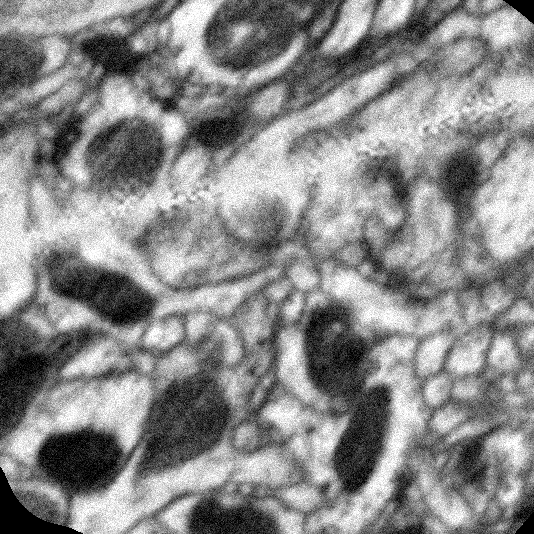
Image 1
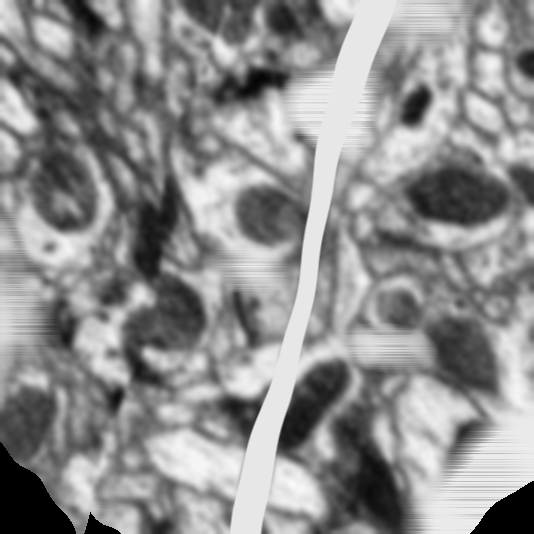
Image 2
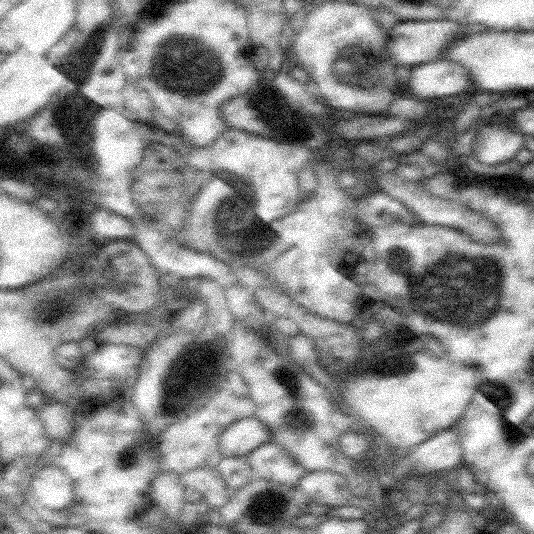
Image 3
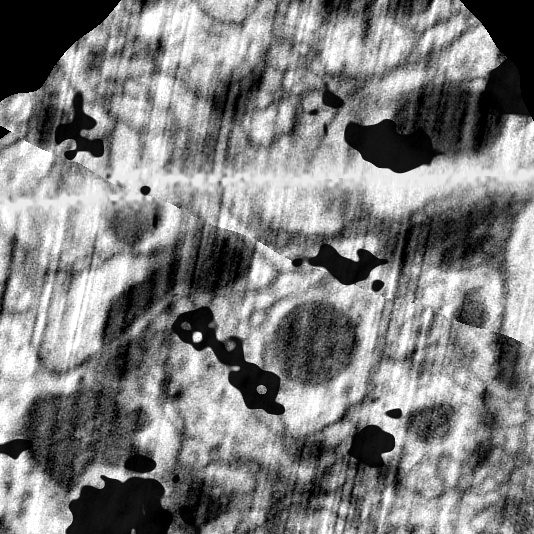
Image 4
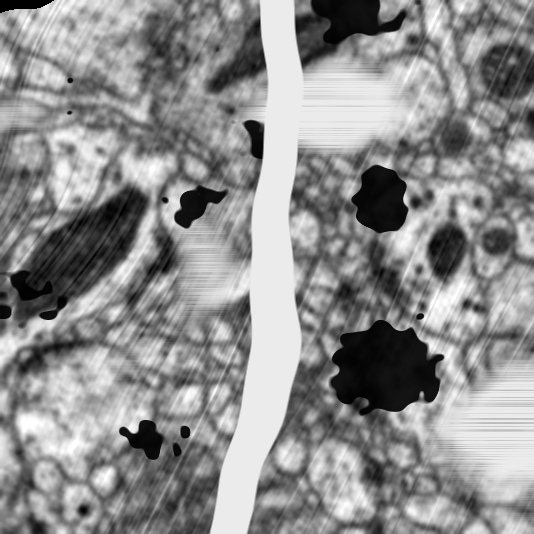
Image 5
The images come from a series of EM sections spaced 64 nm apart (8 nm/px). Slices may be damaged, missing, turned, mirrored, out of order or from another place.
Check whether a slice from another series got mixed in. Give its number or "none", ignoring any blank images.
5

